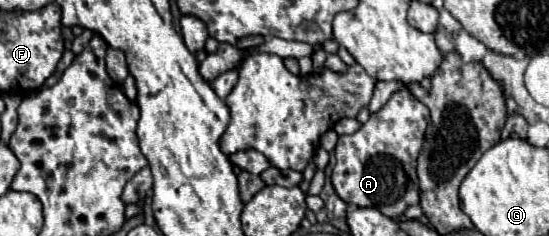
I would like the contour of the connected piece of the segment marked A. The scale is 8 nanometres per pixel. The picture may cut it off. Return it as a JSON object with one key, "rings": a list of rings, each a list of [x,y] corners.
{"rings":[[[405,88],[351,136],[341,136],[335,148],[337,164],[333,168],[333,186],[341,200],[355,206],[377,208],[381,214],[397,220],[403,212],[419,202],[415,160],[423,146],[429,124],[429,110],[415,100]]]}

